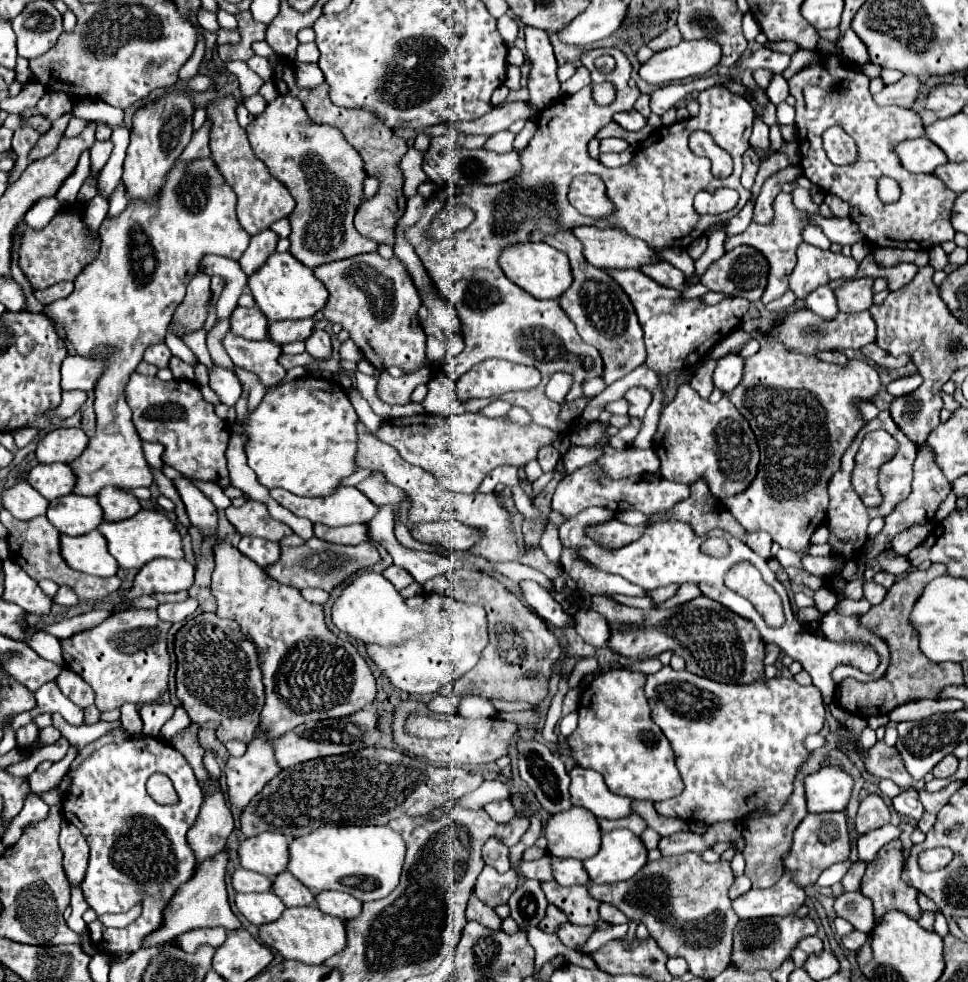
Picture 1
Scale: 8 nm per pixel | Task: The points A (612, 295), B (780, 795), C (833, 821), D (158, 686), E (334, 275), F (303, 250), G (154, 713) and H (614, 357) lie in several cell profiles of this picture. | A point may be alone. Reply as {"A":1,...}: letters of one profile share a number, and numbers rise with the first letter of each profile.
{"A":1,"B":2,"C":3,"D":4,"E":5,"F":6,"G":7,"H":1}

